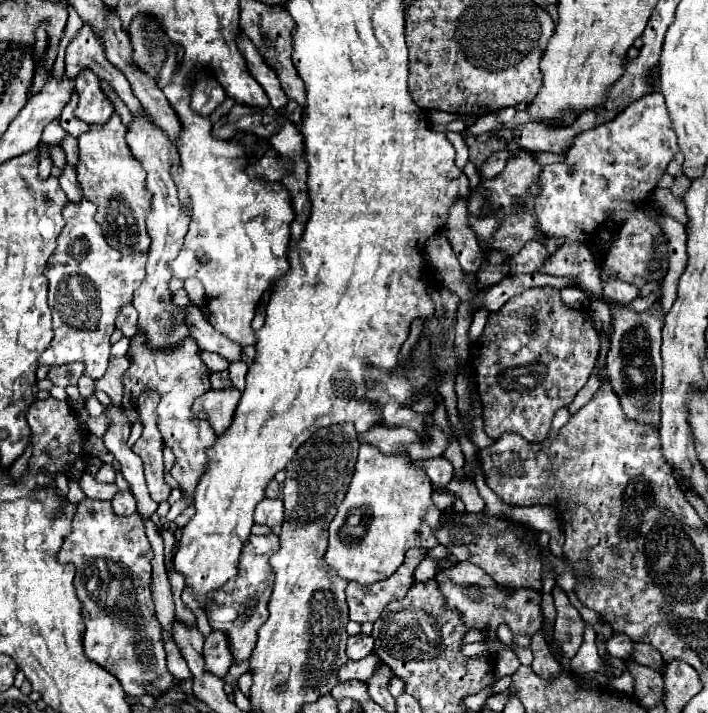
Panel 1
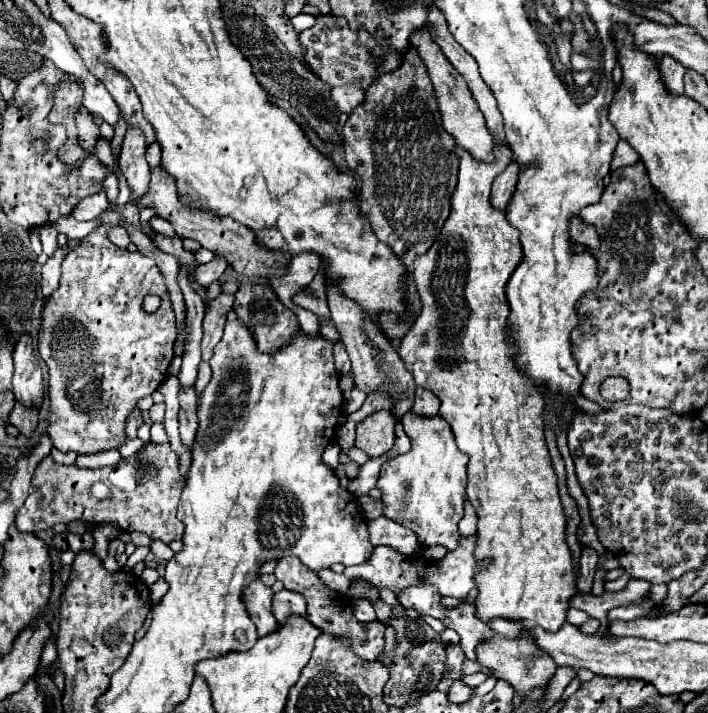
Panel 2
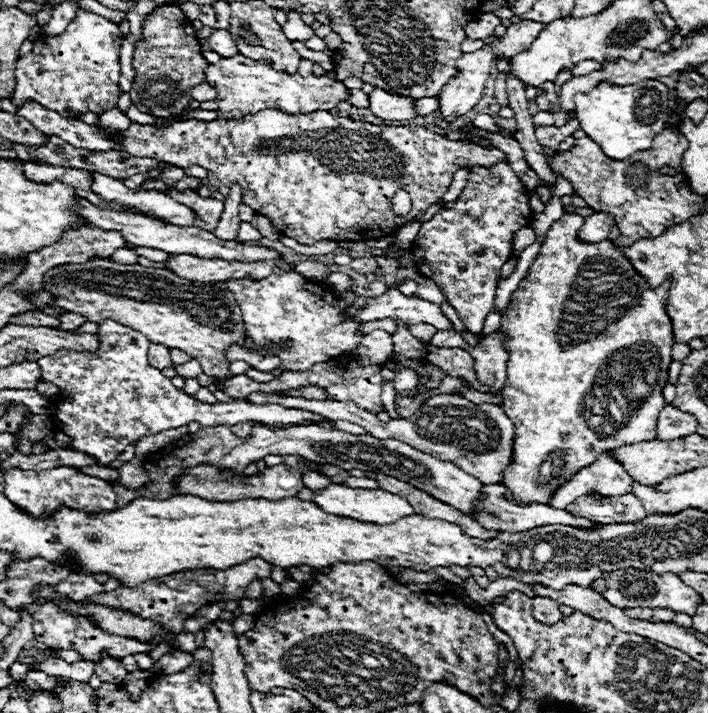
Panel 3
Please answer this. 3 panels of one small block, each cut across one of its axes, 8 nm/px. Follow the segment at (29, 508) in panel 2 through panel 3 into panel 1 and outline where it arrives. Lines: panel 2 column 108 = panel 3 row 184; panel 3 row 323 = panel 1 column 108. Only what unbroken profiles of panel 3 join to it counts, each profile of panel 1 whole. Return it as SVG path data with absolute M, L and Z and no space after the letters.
M102 464L102 468L94 474L94 478L96 478L98 482L114 482L114 478L116 478L114 466L112 466L112 464Z

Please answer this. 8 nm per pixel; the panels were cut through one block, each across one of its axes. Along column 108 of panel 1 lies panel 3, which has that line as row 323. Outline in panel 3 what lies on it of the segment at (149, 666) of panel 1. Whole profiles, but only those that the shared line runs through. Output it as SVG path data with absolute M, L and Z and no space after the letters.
M564 212L564 216L552 224L552 228L546 234L546 240L538 252L538 258L534 260L534 264L528 270L528 276L520 282L520 288L512 294L510 306L502 312L502 326L500 328L508 336L506 338L506 350L510 352L510 360L508 360L508 368L506 368L506 384L502 390L502 396L504 396L502 408L504 408L506 416L510 416L510 420L514 420L514 426L516 426L514 464L506 470L502 484L506 484L506 488L510 488L514 500L518 500L520 504L522 502L524 504L530 504L530 502L548 504L550 496L556 492L556 488L560 484L570 480L570 476L574 476L574 472L578 472L586 464L592 464L592 460L604 450L614 450L620 446L654 440L656 438L656 420L658 420L660 410L664 408L662 390L668 382L666 370L672 362L670 350L674 344L674 330L672 330L670 316L666 312L670 282L666 280L662 286L652 288L642 276L638 276L630 258L624 256L620 250L616 250L610 240L604 240L598 244L578 242L576 232L582 224L584 224L584 218L578 214L570 214L570 212Z

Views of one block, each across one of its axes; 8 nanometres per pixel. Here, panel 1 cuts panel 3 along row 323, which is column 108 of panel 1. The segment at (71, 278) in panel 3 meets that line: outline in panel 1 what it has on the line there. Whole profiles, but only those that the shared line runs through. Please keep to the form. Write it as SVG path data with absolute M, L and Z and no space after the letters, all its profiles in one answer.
M116 112L104 124L90 124L88 132L78 136L76 172L82 194L98 208L94 220L102 226L106 242L122 252L136 252L136 250L148 250L150 246L150 238L146 234L146 224L144 224L150 196L144 188L146 172L140 166L140 162L134 160L134 156L130 154L124 134L126 128Z

